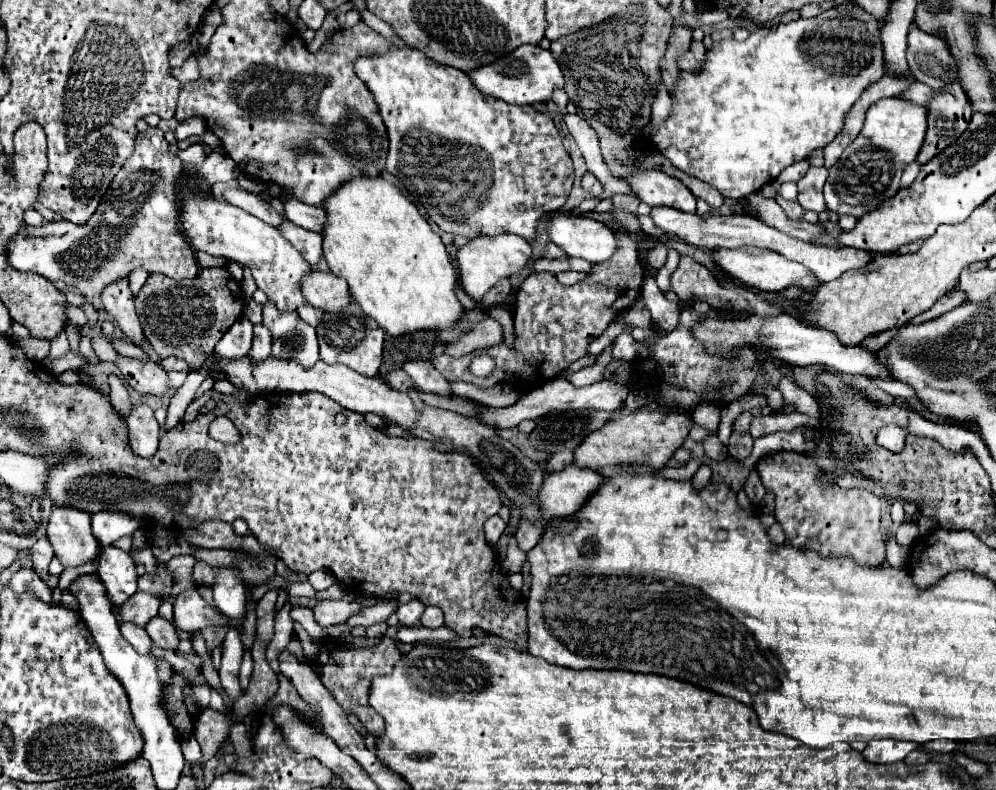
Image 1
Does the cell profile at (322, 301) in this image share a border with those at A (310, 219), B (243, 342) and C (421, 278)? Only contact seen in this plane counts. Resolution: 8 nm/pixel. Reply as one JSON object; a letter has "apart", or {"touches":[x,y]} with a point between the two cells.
{"A":"apart","B":"apart","C":{"touches":[345,282]}}

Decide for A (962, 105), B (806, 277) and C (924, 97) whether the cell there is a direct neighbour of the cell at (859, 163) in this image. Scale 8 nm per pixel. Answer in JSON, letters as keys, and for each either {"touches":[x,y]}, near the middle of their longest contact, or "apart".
{"A":{"touches":[926,132]},"B":"apart","C":{"touches":[912,101]}}

